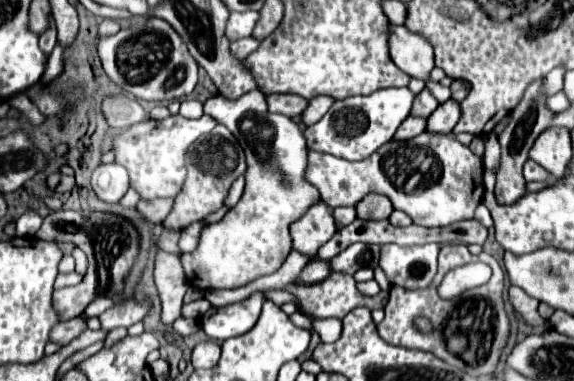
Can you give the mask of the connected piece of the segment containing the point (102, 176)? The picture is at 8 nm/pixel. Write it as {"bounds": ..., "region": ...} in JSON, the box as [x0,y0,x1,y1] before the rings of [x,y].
{"bounds":[92,162,128,204],"region":[[[114,162],[98,166],[92,174],[92,190],[100,200],[104,200],[108,204],[120,202],[120,198],[128,190],[126,168],[122,168],[120,164],[114,164]]]}

